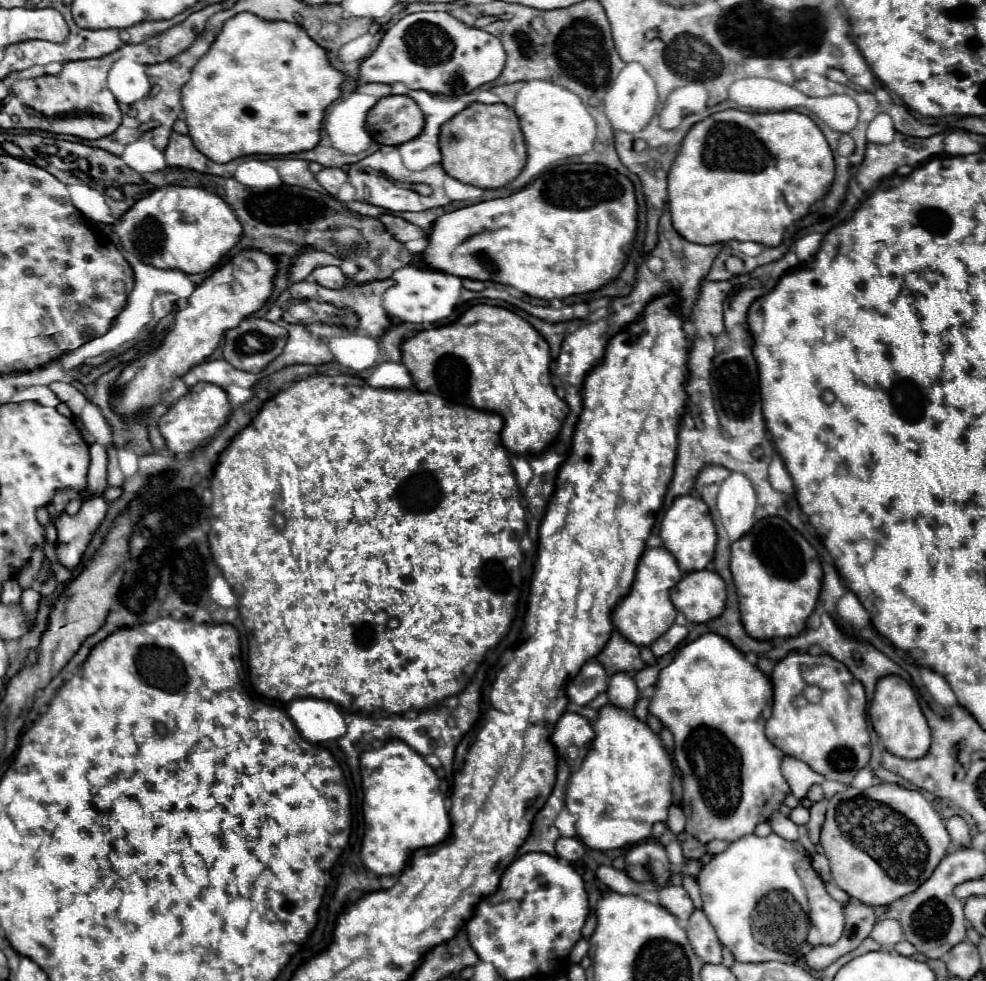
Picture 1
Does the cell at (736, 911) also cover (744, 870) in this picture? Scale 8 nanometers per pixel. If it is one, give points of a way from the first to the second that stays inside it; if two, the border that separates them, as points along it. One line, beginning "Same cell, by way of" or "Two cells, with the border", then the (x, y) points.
Same cell, by way of (747, 894)

